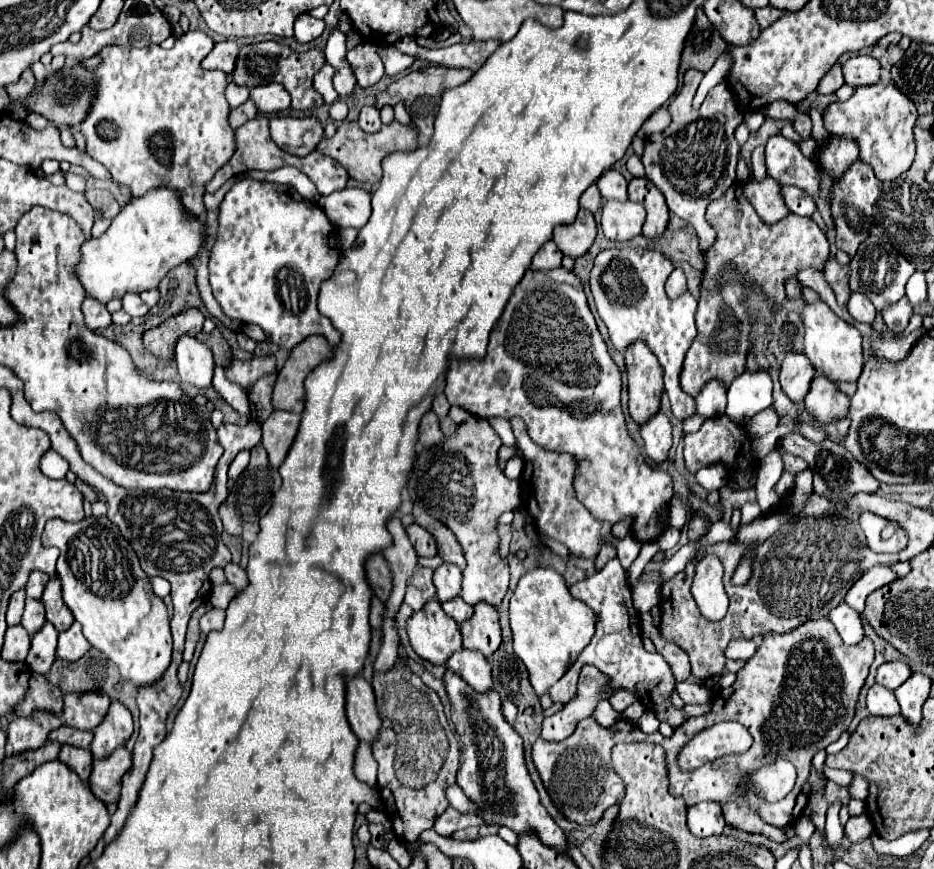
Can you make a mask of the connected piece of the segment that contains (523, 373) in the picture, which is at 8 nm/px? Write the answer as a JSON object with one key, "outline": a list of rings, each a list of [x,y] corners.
{"outline":[[[565,268],[527,270],[489,336],[489,348],[483,362],[451,360],[445,396],[451,406],[461,406],[477,418],[521,416],[535,444],[555,452],[571,452],[579,458],[575,490],[595,518],[615,524],[625,516],[631,516],[633,532],[639,540],[657,540],[661,536],[663,528],[659,526],[659,512],[665,510],[673,498],[673,482],[667,472],[649,468],[627,434],[619,400],[621,374],[607,352],[587,306],[583,286],[573,272]]]}

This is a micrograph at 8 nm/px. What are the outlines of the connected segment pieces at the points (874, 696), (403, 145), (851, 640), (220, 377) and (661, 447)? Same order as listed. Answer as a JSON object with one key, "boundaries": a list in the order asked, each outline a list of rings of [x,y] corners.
{"boundaries":[[[[873,684],[867,692],[867,710],[873,716],[895,716],[899,714],[899,704],[889,688]]],[[[343,120],[343,124],[339,124],[337,132],[333,138],[323,138],[317,146],[317,150],[321,154],[327,154],[331,158],[335,158],[337,162],[341,162],[345,166],[345,170],[349,172],[351,178],[359,180],[359,182],[371,182],[377,184],[381,180],[381,160],[395,152],[395,150],[415,150],[419,146],[419,130],[415,128],[413,122],[409,124],[399,124],[397,120],[393,120],[391,124],[383,124],[379,132],[375,134],[367,134],[359,128],[357,122],[349,122]]],[[[839,604],[837,608],[833,608],[829,612],[829,620],[835,624],[839,636],[843,638],[843,642],[847,646],[857,644],[863,638],[863,626],[861,626],[861,618],[859,614],[849,608],[847,604]]],[[[217,366],[215,368],[215,390],[221,394],[221,398],[231,404],[239,414],[247,416],[251,414],[251,406],[249,406],[249,400],[247,400],[247,394],[243,388],[239,388],[237,384],[229,382],[223,374],[223,368]]],[[[663,412],[655,414],[641,428],[641,436],[645,442],[645,452],[655,464],[663,464],[669,458],[671,450],[671,424]]]]}

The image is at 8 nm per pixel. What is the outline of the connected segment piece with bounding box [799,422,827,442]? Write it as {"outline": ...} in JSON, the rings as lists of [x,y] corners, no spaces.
{"outline":[[[805,422],[800,424],[799,432],[800,434],[803,434],[805,438],[809,438],[809,440],[815,440],[815,442],[817,442],[817,440],[821,442],[821,440],[825,440],[825,438],[827,438],[827,434],[825,434],[821,428],[815,428]]]}

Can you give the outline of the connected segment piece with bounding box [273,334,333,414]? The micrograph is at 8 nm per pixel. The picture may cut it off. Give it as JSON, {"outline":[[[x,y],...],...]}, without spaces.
{"outline":[[[315,334],[299,342],[277,374],[277,382],[273,388],[273,408],[301,414],[305,404],[303,380],[321,360],[331,358],[331,354],[333,348],[329,346],[325,336]]]}

